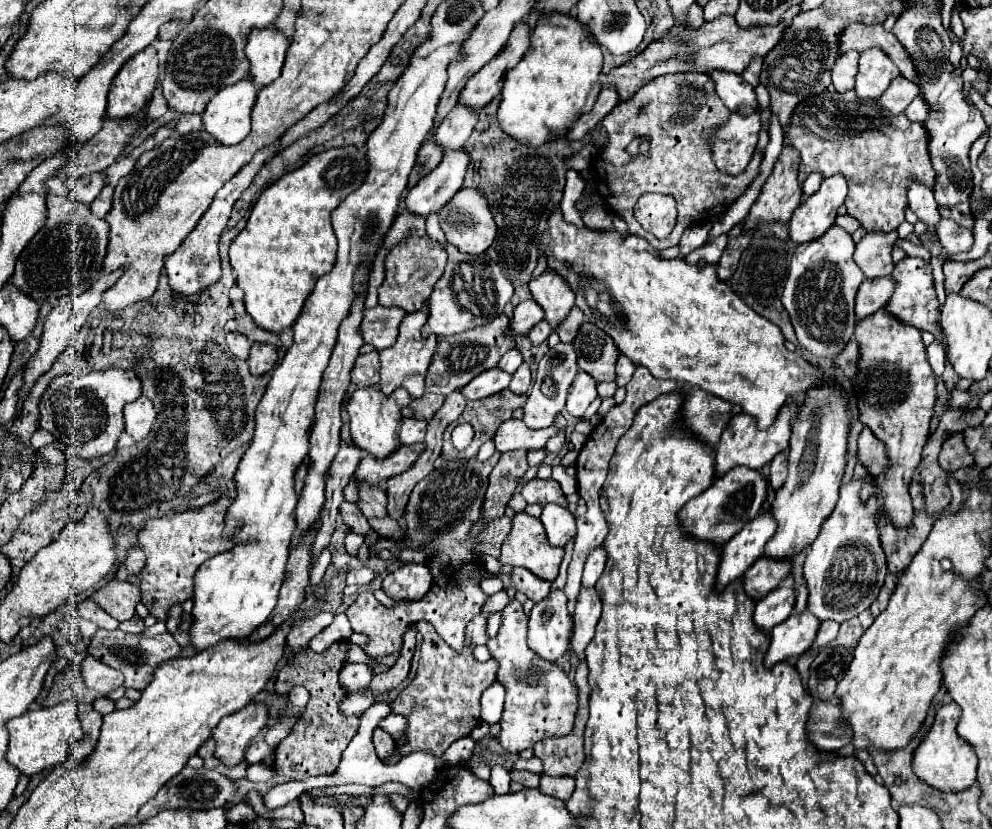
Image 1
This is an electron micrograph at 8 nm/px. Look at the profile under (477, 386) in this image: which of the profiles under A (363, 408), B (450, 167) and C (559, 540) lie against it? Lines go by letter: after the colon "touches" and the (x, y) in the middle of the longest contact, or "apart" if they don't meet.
A: apart
B: apart
C: apart

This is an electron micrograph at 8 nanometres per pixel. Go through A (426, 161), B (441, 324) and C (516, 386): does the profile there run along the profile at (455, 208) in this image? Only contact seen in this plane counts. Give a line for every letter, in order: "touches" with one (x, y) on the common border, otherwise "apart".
A: apart
B: touches (453, 244)
C: apart

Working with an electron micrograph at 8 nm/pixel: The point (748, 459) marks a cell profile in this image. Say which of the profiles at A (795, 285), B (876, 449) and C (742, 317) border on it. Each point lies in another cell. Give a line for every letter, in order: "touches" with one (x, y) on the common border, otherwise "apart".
A: apart
B: apart
C: touches (774, 419)

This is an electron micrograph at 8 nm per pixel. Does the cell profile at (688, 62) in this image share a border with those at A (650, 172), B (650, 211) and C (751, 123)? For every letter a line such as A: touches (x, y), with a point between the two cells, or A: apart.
A: touches (642, 86)
B: apart
C: apart

